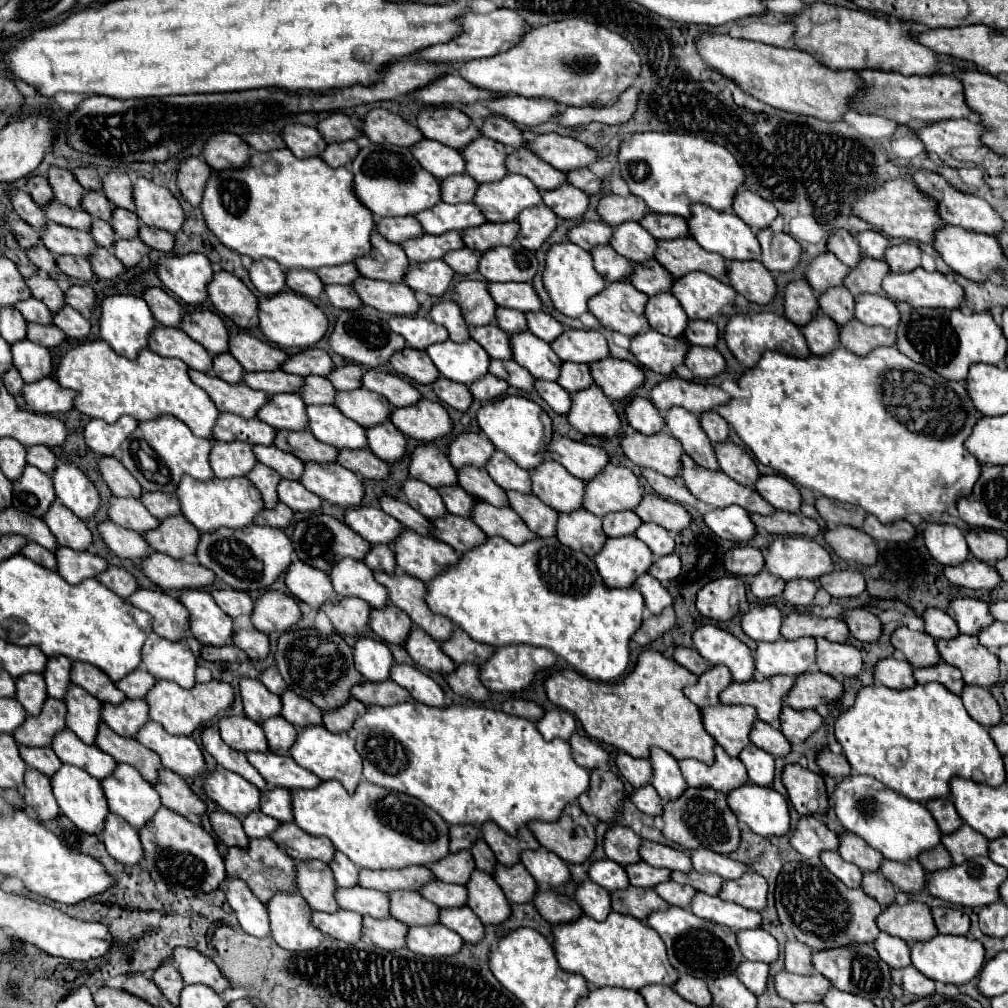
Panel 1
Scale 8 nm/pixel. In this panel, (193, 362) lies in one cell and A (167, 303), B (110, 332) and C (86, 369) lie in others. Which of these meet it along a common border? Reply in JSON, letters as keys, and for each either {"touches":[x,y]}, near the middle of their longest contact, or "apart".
{"A":{"touches":[169,326]},"B":{"touches":[149,335]},"C":{"touches":[170,357]}}

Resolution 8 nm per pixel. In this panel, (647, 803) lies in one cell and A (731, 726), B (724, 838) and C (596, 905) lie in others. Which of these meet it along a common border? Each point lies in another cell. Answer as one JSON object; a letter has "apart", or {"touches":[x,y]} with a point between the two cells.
{"A":"apart","B":{"touches":[663,811]},"C":"apart"}

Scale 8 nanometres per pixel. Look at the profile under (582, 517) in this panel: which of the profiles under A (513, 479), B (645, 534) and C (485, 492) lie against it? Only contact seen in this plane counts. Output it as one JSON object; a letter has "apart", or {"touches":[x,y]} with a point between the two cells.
{"A":"apart","B":"apart","C":"apart"}

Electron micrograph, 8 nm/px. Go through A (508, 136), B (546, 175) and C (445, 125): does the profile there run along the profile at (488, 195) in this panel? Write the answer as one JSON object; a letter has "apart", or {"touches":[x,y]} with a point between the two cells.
{"A":"apart","B":{"touches":[527,178]},"C":"apart"}

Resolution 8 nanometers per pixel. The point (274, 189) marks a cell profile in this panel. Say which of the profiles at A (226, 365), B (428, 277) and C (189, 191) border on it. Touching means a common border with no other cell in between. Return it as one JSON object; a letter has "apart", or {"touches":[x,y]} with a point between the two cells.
{"A":"apart","B":"apart","C":{"touches":[204,188]}}

